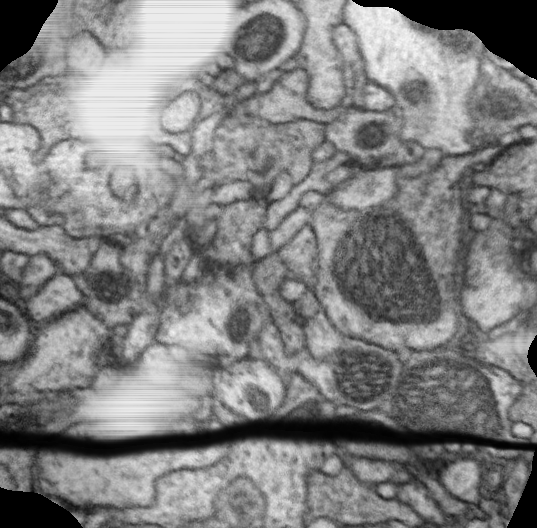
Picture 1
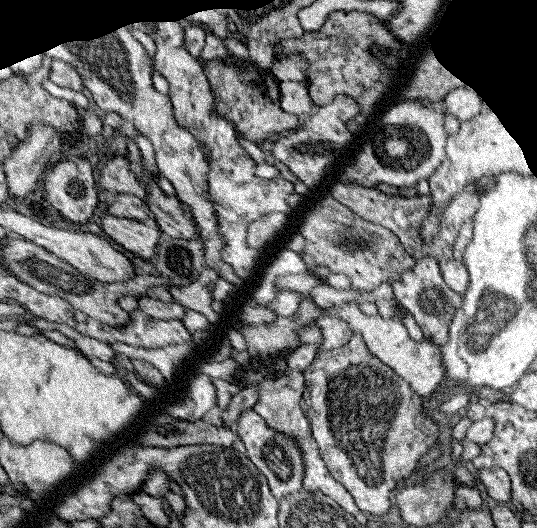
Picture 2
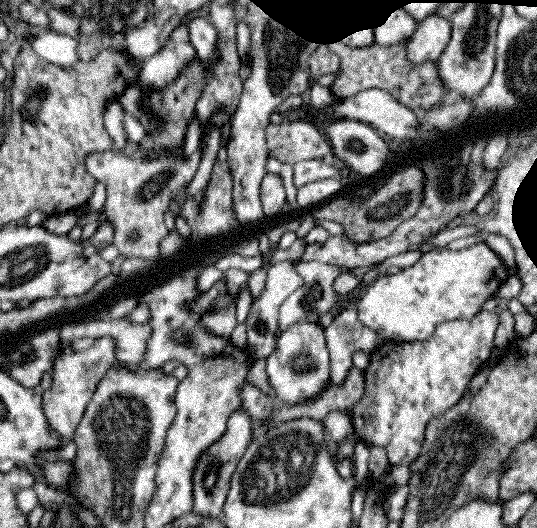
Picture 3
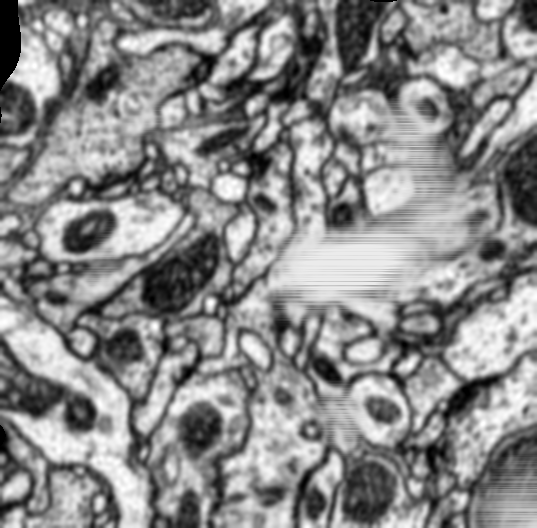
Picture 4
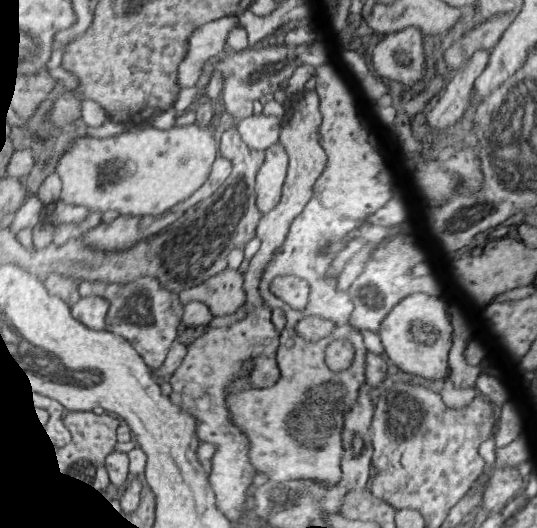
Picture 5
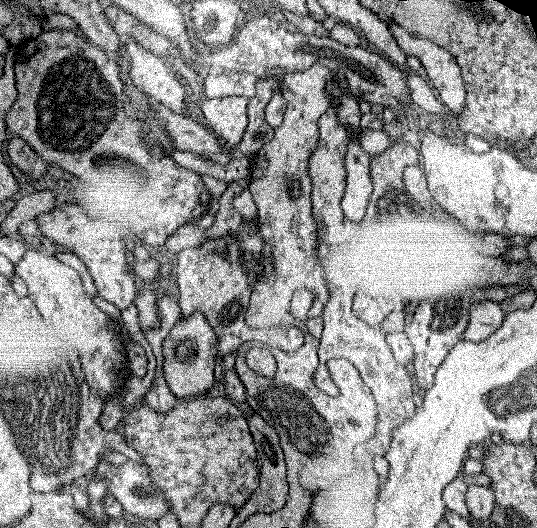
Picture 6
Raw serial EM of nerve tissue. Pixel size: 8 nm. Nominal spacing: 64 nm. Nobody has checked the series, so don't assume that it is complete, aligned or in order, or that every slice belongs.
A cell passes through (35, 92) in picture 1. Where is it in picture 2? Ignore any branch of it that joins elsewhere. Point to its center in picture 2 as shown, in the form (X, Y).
(250, 100)

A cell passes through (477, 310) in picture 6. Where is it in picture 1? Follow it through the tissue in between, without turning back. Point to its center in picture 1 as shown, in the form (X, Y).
(377, 100)

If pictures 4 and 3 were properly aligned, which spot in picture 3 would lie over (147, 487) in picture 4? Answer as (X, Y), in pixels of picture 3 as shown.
(82, 480)

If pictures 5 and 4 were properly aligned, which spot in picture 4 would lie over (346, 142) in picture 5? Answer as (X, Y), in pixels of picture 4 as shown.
(310, 210)

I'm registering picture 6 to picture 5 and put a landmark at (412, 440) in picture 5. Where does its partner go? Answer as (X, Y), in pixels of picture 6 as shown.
(216, 440)

